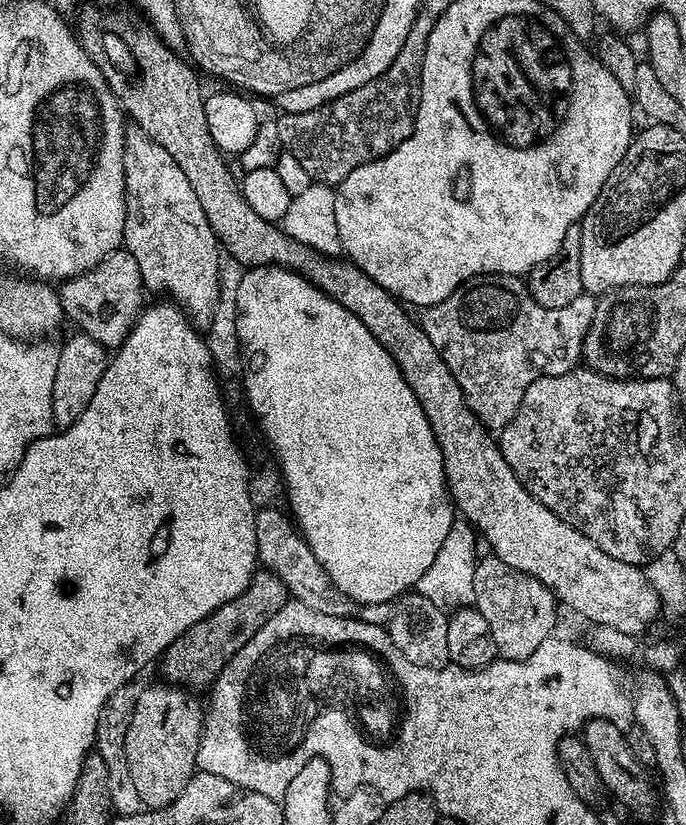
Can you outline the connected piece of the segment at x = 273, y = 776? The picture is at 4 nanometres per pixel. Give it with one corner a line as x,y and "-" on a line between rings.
250,723
204,724
204,734
200,737
198,746
197,769
201,772
218,774
218,778
226,778
239,789
266,794
266,798
279,801
290,786
290,782
294,782
298,770
302,770
302,766
306,766
306,762
310,762
310,758
315,757
314,750
310,748
316,748
316,744
306,744
304,748
296,750
292,756
274,760
266,754
260,754
258,748
264,748
266,752
264,744
256,744
256,756
254,756
252,746
248,746
246,742
250,742

